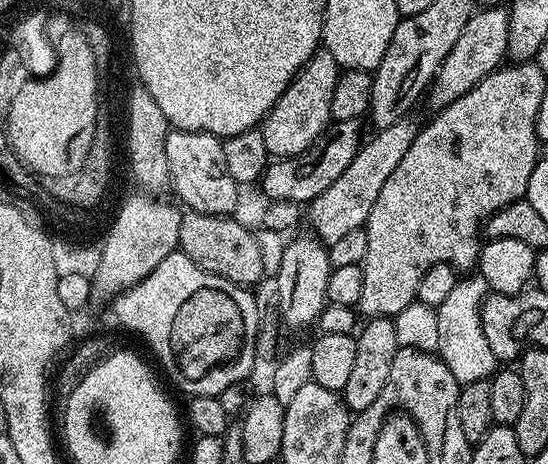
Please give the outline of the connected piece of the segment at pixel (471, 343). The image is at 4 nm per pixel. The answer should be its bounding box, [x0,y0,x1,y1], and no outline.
[435,274,498,384]

